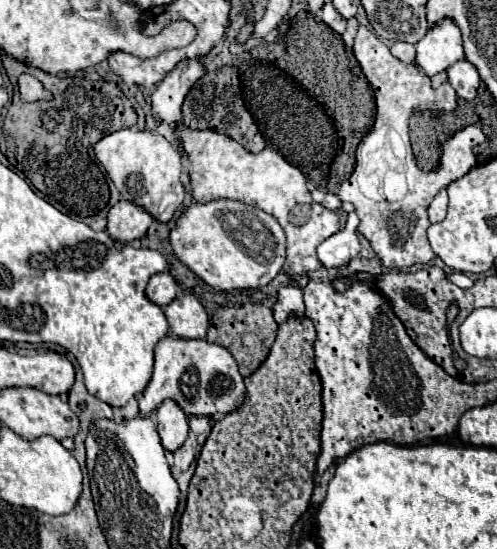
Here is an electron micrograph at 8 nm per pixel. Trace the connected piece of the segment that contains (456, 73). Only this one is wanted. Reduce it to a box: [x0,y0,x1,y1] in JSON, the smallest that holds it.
[448,59,480,101]

